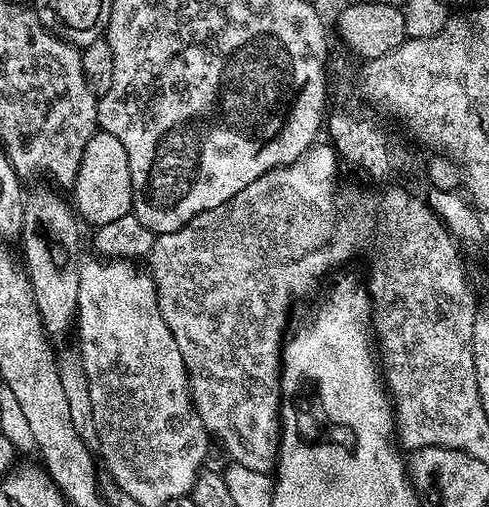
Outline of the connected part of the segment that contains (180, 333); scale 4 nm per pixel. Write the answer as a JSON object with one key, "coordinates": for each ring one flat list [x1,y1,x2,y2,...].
{"coordinates":[[314,145,286,167,277,167,274,171,263,173,259,181,251,181,247,189,239,189,231,201,219,205,210,211,199,213,187,225,183,225,175,233,163,233,156,236,154,247,147,256,147,267,155,281,155,289,159,297,159,313,163,313,163,321,167,321,167,329,171,329,171,337,175,337,175,345,179,345,179,353,183,355,183,365,189,374,189,392,193,398,195,409,203,421,206,431,214,440,221,442,221,447,230,455,232,462,258,473,269,475,277,465,277,444,281,433,281,349,287,335,285,318,289,315,289,306,293,299,301,299,309,295,321,283,321,278,328,271,345,263,360,247,361,242,373,231,373,223,369,220,369,211,363,204,357,203,357,195,349,191,337,199,337,163,339,156,332,146]]}

